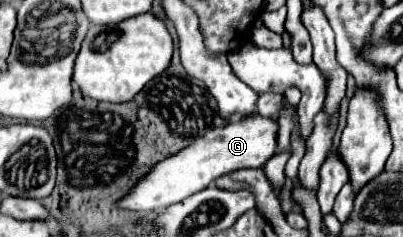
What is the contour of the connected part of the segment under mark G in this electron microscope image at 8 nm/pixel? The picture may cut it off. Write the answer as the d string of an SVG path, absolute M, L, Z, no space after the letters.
M235 113L233 121L228 122L225 127L207 131L191 145L155 163L151 171L143 175L143 179L139 179L139 183L135 183L131 191L117 201L117 207L129 211L165 211L173 203L179 203L185 197L195 195L195 191L203 191L221 175L239 169L261 167L273 157L275 145L277 145L277 123L273 119L261 117L259 113L251 117L241 117Z

